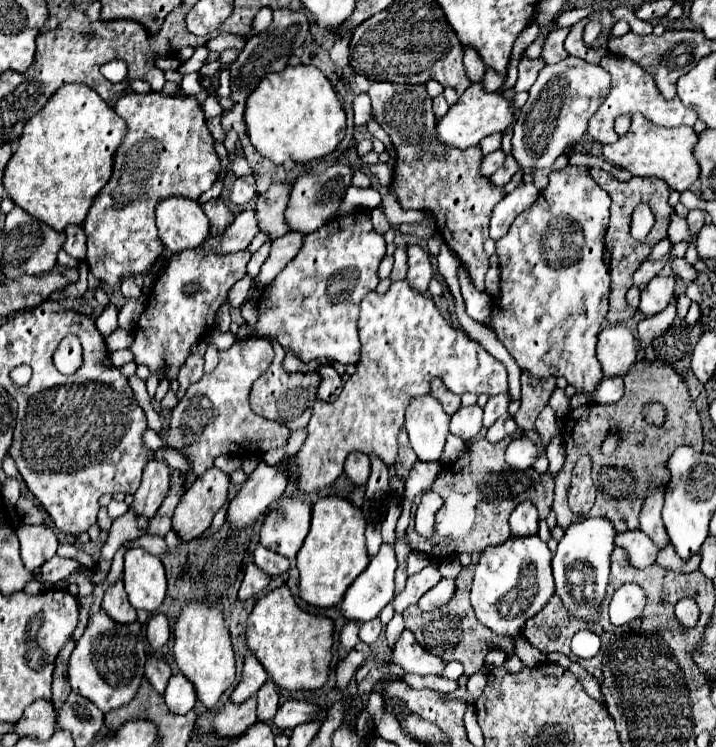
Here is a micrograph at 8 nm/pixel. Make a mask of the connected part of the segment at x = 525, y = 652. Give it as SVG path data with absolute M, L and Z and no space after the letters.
M521 636L515 638L515 654L519 656L519 660L523 662L523 666L527 666L527 668L535 668L535 666L543 664L543 654L539 650L531 648L527 644L527 640L521 638Z

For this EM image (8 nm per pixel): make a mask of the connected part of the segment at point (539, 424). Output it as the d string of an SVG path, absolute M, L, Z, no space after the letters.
M545 406L535 422L535 428L543 442L551 442L551 438L559 435L558 423L559 419L555 416L553 408L551 406Z

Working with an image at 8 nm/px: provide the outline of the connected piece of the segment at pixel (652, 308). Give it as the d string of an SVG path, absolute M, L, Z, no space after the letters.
M655 276L647 288L641 292L641 304L639 310L645 316L653 316L657 312L661 312L667 302L673 298L675 294L675 278L671 276Z

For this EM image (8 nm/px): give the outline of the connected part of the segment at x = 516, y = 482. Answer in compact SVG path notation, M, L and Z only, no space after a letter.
M523 430L513 432L499 444L483 440L467 442L465 452L451 464L441 466L431 490L443 498L443 508L437 512L435 536L443 542L453 540L453 556L475 554L483 546L497 546L507 540L507 520L513 508L525 500L533 502L541 518L547 518L553 504L553 476L549 472L539 474L535 468L515 470L505 462L505 448L511 440L523 436Z

